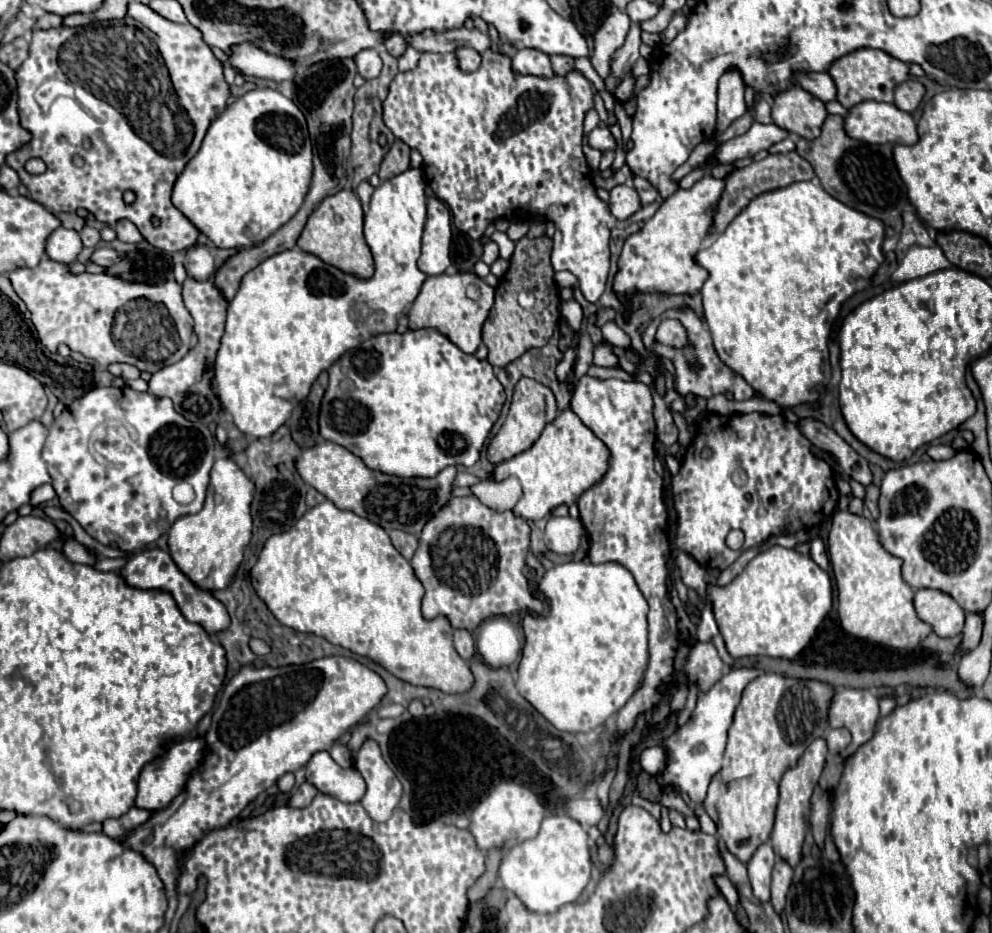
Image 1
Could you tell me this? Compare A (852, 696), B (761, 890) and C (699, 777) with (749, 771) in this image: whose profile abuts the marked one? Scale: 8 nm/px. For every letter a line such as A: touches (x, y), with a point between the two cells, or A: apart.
A: touches (826, 709)
B: touches (755, 851)
C: touches (733, 716)

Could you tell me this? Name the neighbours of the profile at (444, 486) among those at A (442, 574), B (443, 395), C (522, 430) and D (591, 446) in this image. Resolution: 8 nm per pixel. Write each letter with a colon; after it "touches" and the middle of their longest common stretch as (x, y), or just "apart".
A: touches (435, 514)
B: touches (382, 471)
C: apart
D: apart

